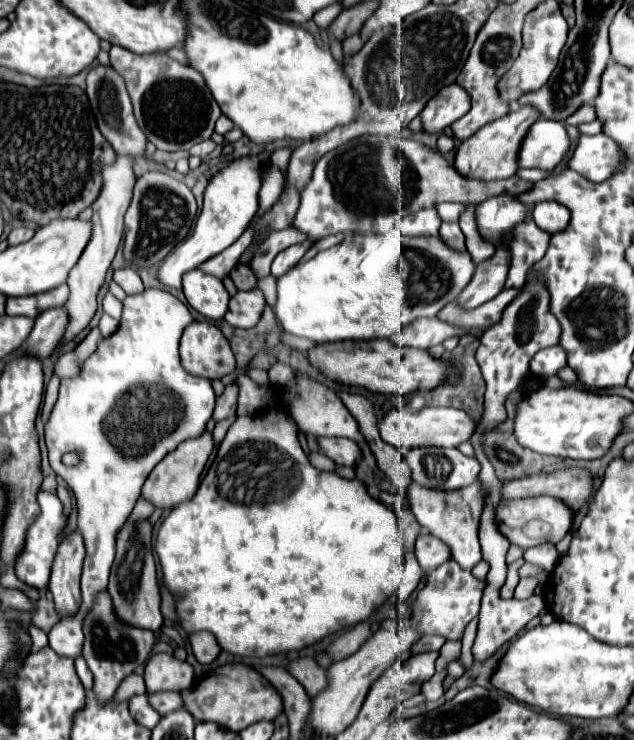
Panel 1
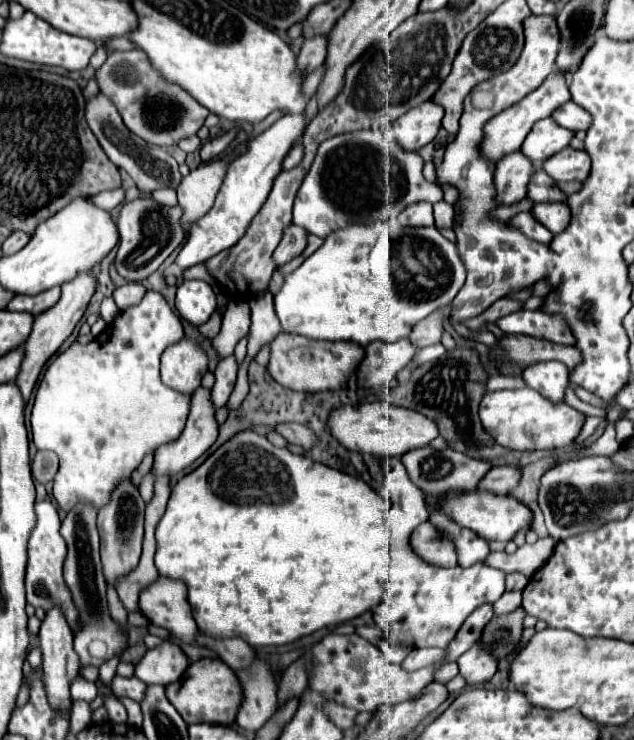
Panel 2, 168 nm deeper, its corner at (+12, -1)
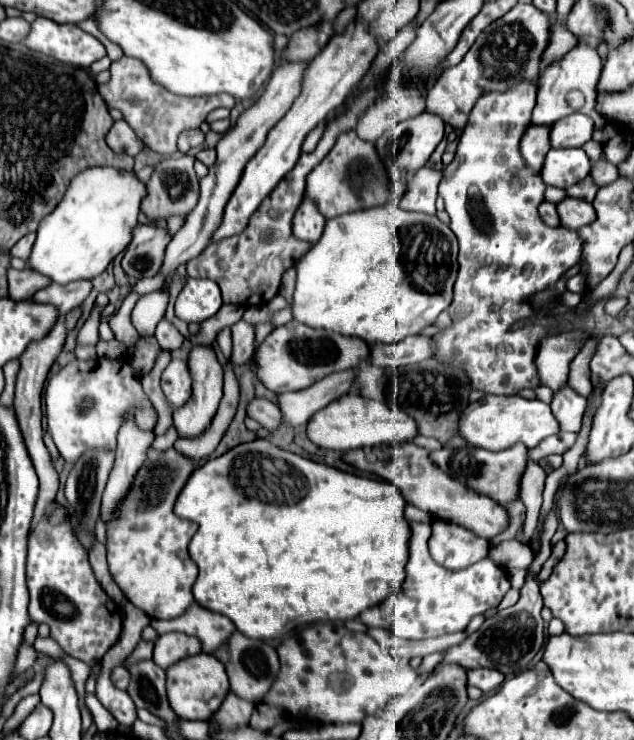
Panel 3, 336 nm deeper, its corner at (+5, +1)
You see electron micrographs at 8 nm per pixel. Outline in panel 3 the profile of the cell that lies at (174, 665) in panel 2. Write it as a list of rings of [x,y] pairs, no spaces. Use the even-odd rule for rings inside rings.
[[[167,633],[157,639],[153,659],[159,667],[167,669],[169,665],[173,665],[185,657],[197,655],[197,653],[201,653],[199,639],[195,639],[191,635],[183,635],[183,633]]]

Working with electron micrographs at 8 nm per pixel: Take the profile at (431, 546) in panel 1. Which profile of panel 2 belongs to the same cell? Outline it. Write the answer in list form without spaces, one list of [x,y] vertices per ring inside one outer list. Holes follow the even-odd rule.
[[[422,523],[414,529],[410,537],[412,551],[420,555],[420,559],[438,565],[438,567],[454,567],[456,563],[456,551],[452,549],[454,543],[448,541],[442,533],[438,533],[430,523]]]

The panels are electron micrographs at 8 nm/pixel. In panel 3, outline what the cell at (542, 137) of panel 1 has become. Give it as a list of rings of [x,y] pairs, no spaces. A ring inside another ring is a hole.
[[[569,115],[551,129],[551,147],[583,147],[593,135],[593,119],[587,115]]]

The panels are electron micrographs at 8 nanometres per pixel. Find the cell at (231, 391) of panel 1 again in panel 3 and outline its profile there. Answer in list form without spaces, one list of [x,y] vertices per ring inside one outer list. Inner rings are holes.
[[[241,319],[235,325],[231,325],[231,335],[233,335],[233,357],[231,357],[231,361],[237,365],[243,365],[251,359],[251,355],[255,351],[255,327]]]

